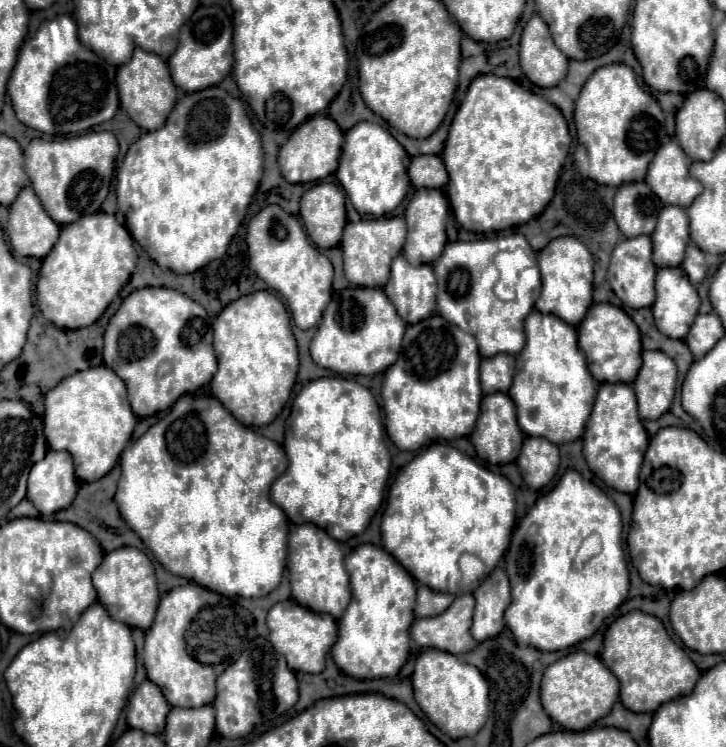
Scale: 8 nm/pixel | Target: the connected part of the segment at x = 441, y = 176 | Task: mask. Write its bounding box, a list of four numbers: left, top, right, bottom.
[408,156,448,188]

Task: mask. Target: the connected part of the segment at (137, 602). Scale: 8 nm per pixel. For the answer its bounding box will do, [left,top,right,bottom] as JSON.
[92,546,160,630]

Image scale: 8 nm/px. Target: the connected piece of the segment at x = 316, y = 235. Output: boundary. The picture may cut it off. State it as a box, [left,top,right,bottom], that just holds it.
[300,182,346,248]

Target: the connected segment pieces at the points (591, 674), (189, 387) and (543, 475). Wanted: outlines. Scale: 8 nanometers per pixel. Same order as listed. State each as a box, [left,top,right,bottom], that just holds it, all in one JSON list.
[[540,650,618,730],[104,290,216,418],[518,438,560,490]]

